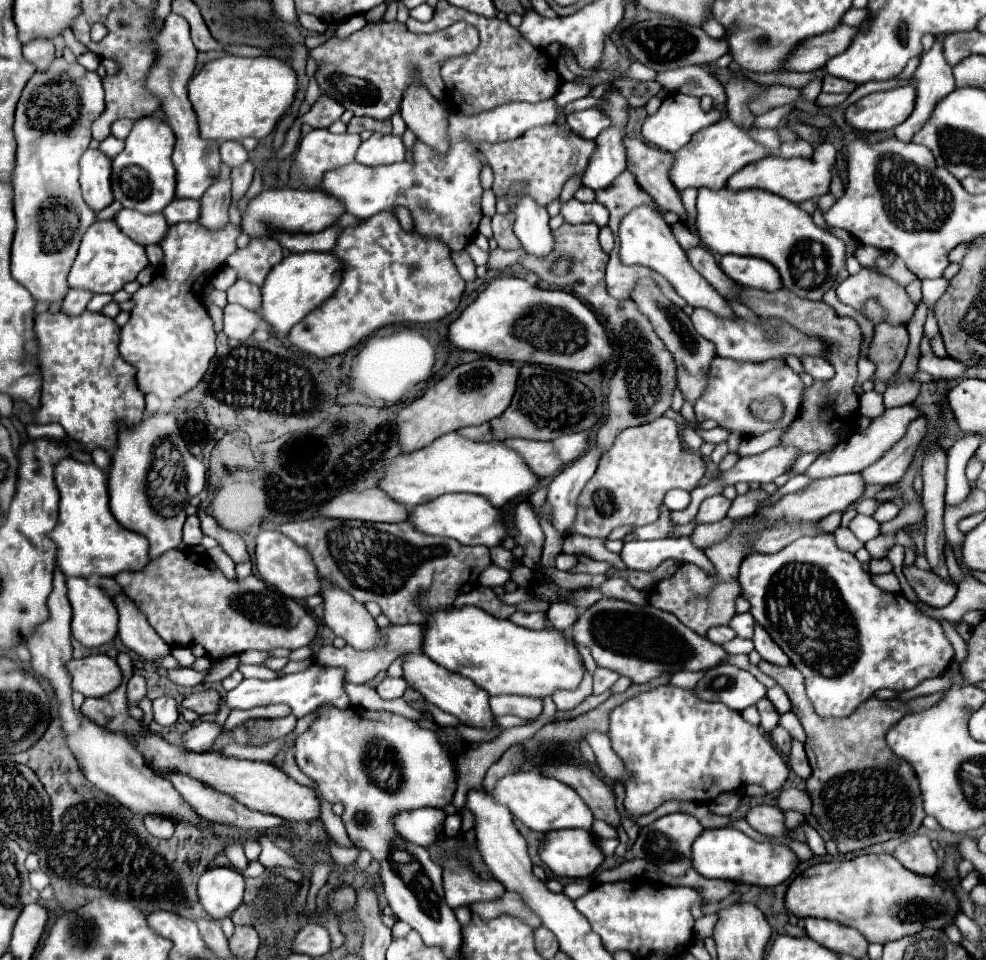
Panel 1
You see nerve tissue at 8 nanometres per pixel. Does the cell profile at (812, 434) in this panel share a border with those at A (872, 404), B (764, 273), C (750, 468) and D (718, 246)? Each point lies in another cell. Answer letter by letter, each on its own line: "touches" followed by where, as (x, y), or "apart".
A: touches (858, 406)
B: touches (761, 289)
C: touches (792, 445)
D: touches (800, 296)

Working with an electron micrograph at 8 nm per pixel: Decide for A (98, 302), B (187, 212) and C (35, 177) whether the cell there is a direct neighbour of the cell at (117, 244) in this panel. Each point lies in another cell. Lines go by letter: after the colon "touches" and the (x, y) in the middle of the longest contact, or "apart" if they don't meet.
A: touches (102, 293)
B: apart
C: touches (77, 253)

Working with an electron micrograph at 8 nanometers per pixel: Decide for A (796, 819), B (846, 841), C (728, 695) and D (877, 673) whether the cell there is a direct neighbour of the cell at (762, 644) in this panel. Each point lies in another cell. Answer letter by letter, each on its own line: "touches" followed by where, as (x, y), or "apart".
A: apart
B: touches (774, 663)
C: apart
D: touches (774, 640)

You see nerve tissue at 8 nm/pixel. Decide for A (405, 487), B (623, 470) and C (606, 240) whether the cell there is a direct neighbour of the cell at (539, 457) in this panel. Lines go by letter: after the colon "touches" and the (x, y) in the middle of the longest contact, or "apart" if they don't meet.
A: touches (523, 458)
B: apart
C: apart

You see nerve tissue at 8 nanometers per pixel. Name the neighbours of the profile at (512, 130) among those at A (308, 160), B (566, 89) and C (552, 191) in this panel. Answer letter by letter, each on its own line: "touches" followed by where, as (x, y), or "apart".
A: touches (333, 169)
B: touches (556, 104)
C: touches (511, 139)

